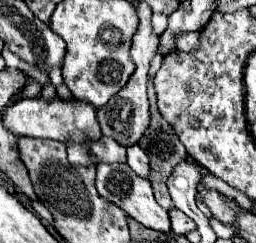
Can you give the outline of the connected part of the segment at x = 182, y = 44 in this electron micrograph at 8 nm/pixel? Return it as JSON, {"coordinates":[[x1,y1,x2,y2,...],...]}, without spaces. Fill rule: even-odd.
{"coordinates":[[186,32,186,34,178,36,176,44,178,44,178,50,192,52,194,48,198,48,198,32]]}

